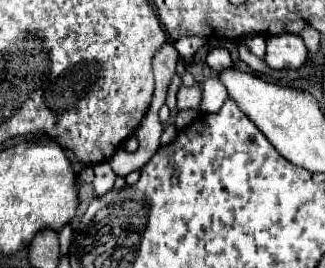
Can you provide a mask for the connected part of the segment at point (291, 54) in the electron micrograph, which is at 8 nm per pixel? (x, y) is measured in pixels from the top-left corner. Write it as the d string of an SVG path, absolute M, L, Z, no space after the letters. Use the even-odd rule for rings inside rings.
M280 35L280 37L268 37L266 41L266 55L264 63L268 69L274 71L288 71L288 69L300 69L308 57L308 49L302 41L302 37L292 35Z

